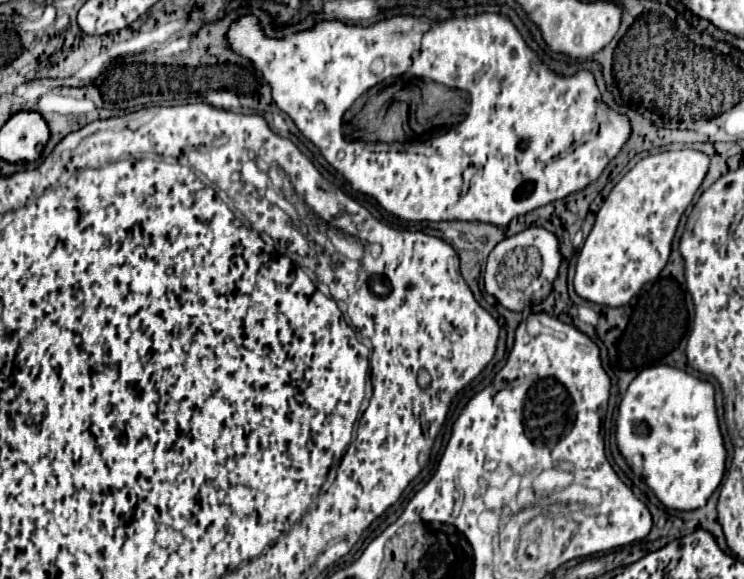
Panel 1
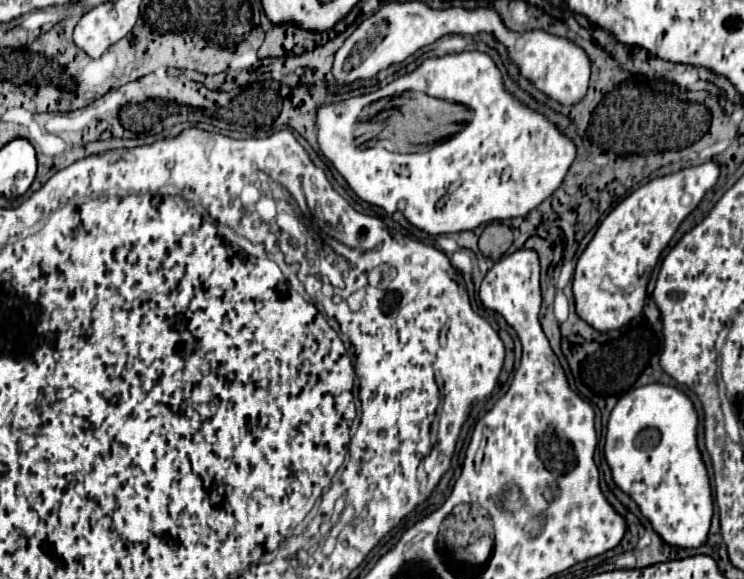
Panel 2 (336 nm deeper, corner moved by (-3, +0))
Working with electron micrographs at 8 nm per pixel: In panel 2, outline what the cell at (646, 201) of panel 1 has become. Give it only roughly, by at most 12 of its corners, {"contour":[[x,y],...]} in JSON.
{"contour":[[715,162],[659,176],[579,256],[575,308],[607,332],[643,310]]}

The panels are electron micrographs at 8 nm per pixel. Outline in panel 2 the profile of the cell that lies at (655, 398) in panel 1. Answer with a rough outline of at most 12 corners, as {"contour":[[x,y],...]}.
{"contour":[[653,382],[619,398],[605,436],[615,484],[667,544],[713,516],[699,414]]}

